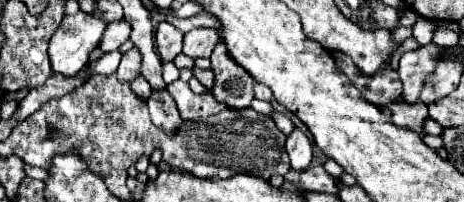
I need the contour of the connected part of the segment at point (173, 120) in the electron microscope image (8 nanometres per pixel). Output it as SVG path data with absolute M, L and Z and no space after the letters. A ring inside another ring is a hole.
M155 89L147 101L149 105L149 113L151 113L151 121L165 129L169 133L169 129L177 129L177 125L181 123L177 105L171 97L171 93L167 89Z

